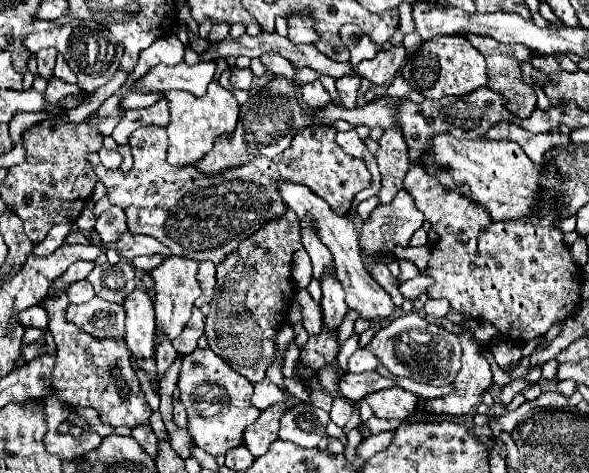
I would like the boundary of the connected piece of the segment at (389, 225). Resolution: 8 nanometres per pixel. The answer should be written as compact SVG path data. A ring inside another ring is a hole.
M400 190L390 204L378 204L372 210L370 218L362 222L362 228L360 228L358 244L366 264L370 266L374 262L382 262L382 258L394 258L394 248L396 246L406 248L410 244L412 234L422 226L422 222L424 222L424 214L414 206L412 196L408 196L408 192L404 190Z

